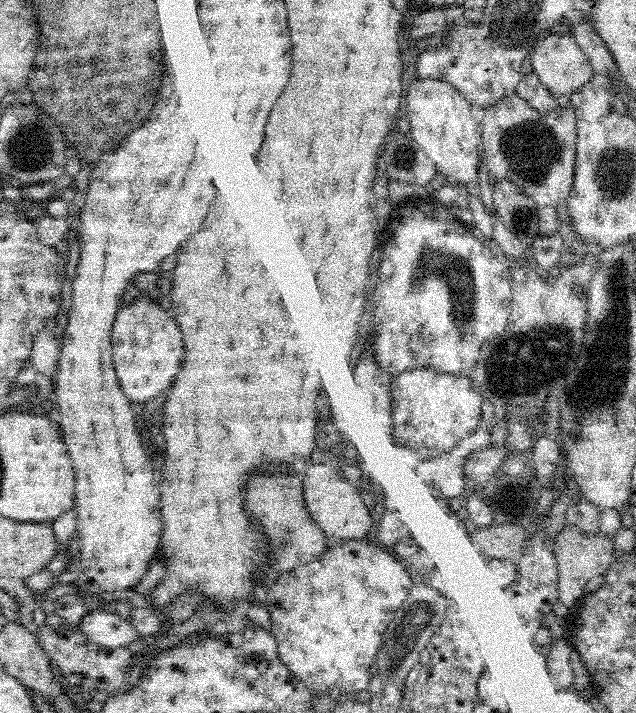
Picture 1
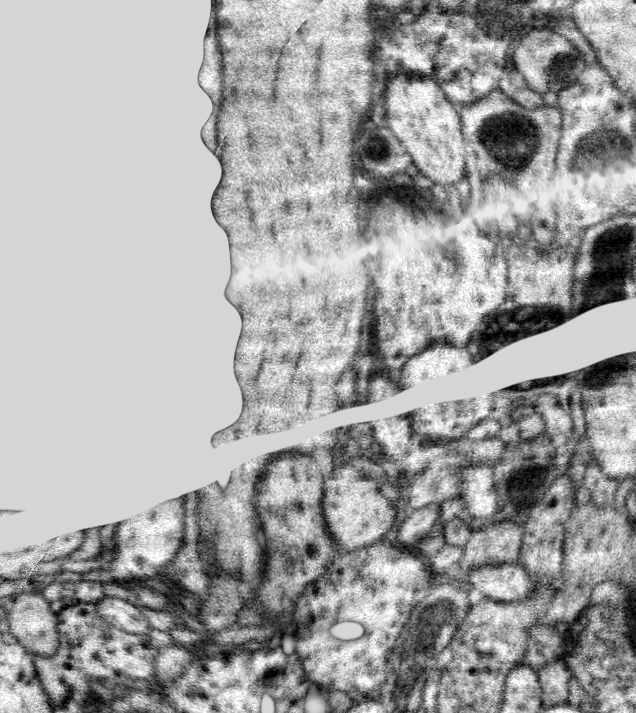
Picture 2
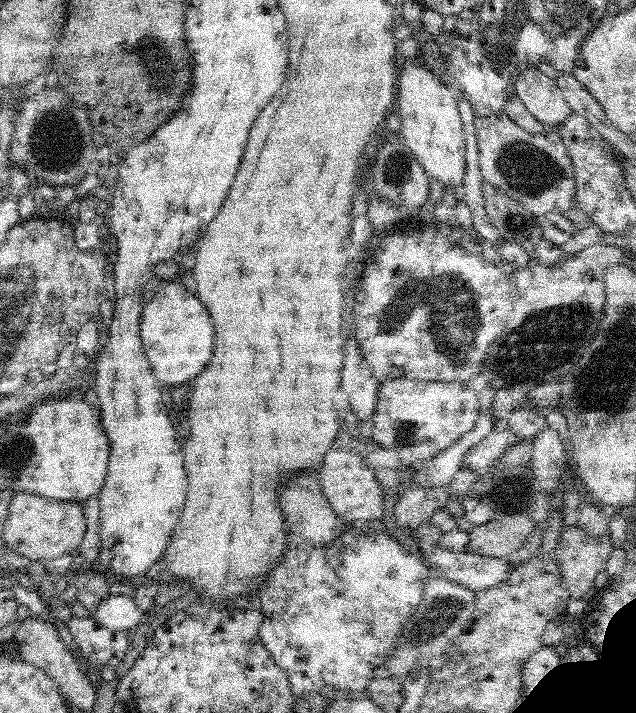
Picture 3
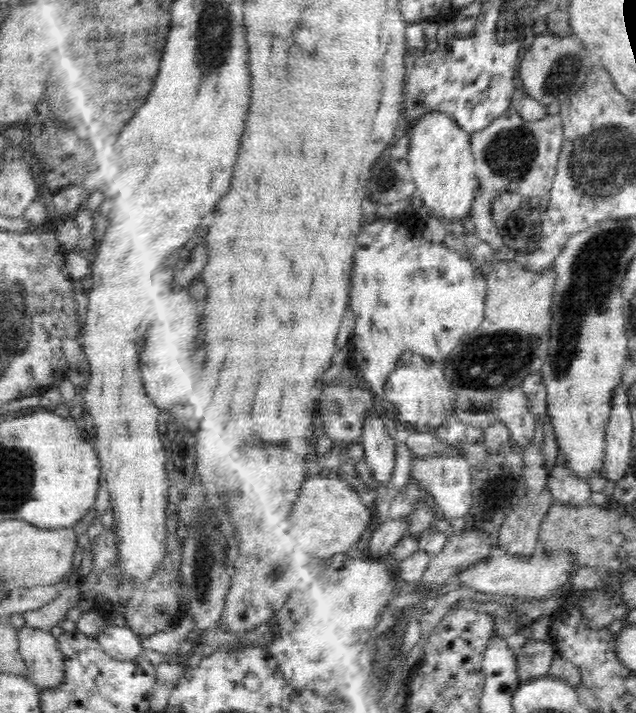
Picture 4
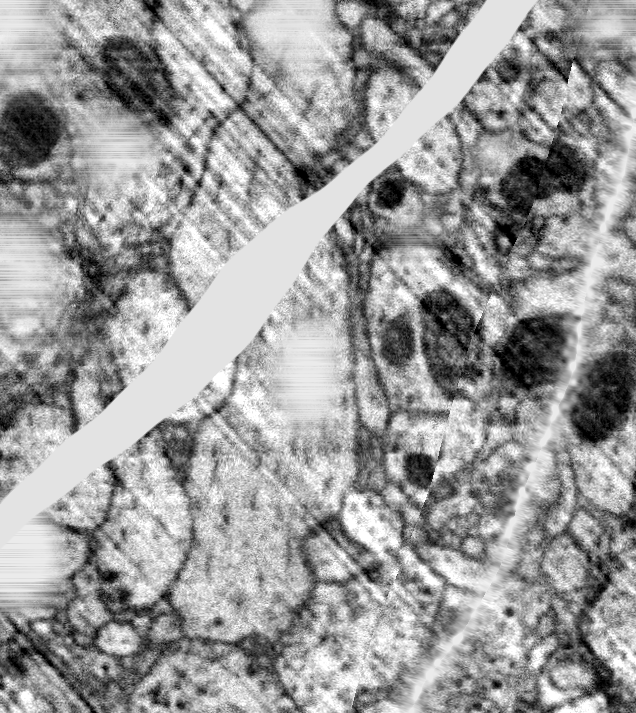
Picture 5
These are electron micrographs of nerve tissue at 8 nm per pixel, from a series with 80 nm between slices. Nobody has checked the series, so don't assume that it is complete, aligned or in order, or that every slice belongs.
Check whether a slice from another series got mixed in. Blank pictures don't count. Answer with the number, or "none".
none

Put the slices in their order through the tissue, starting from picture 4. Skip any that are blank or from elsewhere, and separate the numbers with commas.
4, 2, 1, 3, 5

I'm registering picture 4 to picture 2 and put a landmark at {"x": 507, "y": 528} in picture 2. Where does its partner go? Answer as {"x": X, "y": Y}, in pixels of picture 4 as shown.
{"x": 481, "y": 528}

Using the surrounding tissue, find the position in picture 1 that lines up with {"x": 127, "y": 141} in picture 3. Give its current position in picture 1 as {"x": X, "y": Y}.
{"x": 100, "y": 147}

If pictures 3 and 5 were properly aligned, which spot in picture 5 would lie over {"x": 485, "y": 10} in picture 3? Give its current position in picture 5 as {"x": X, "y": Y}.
{"x": 469, "y": 8}

